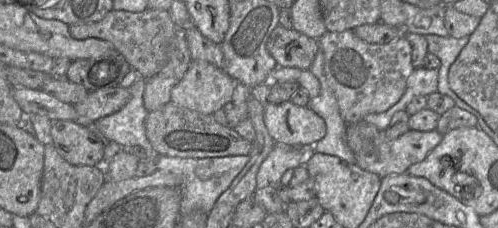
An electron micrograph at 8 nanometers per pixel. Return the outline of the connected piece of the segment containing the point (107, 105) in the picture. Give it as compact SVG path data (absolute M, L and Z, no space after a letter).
M117 86L89 92L86 98L74 106L79 120L75 121L83 126L93 125L97 120L119 111L130 99L130 90L127 87Z

